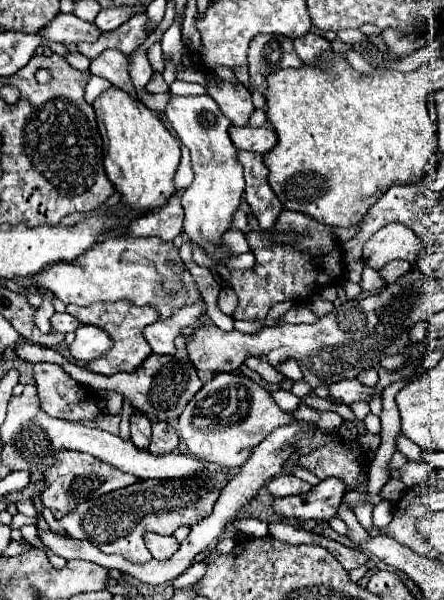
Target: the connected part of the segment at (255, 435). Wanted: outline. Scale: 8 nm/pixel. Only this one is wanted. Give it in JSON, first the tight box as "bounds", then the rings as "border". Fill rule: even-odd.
{"bounds":[178,373,294,469],"border":[[[218,373],[190,399],[180,415],[178,425],[180,437],[192,455],[218,463],[222,469],[236,469],[276,427],[284,427],[294,419],[294,413],[282,411],[274,403],[272,395],[256,381],[244,377],[242,373]]]}

